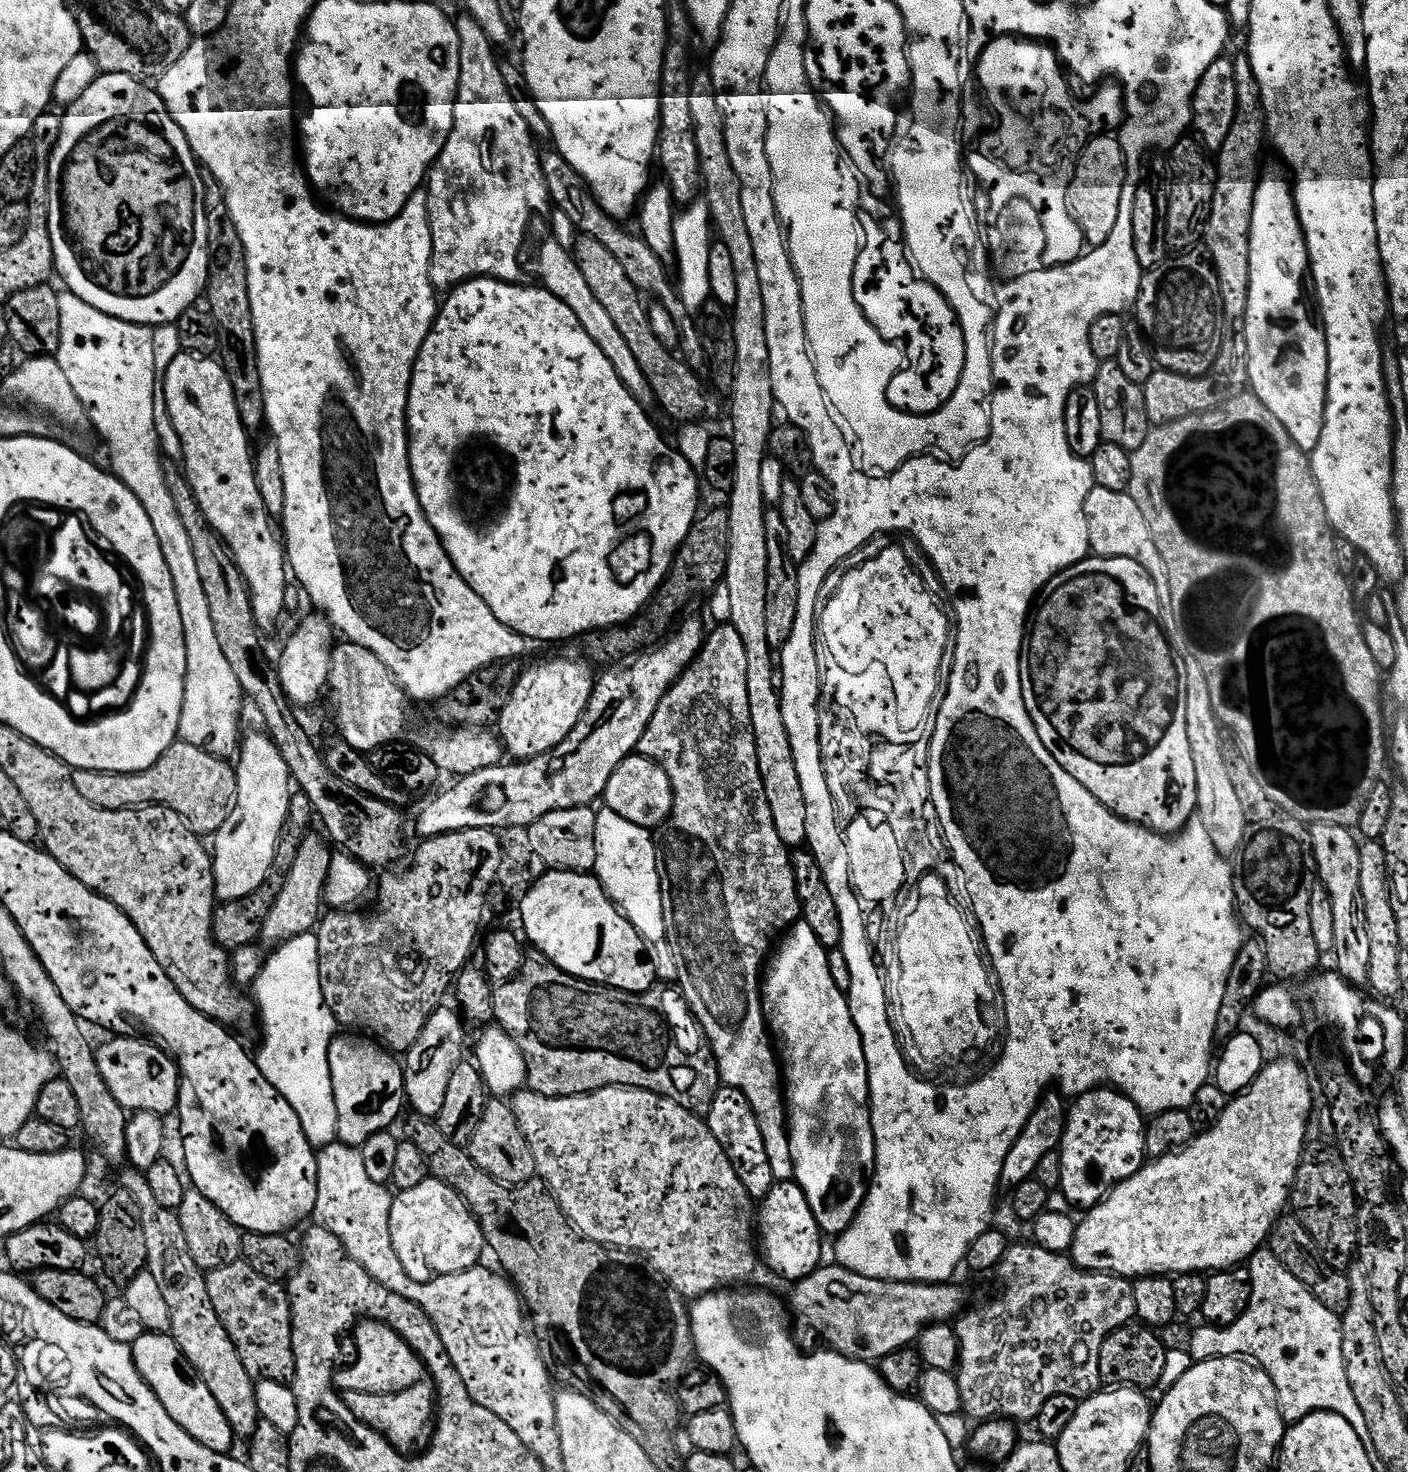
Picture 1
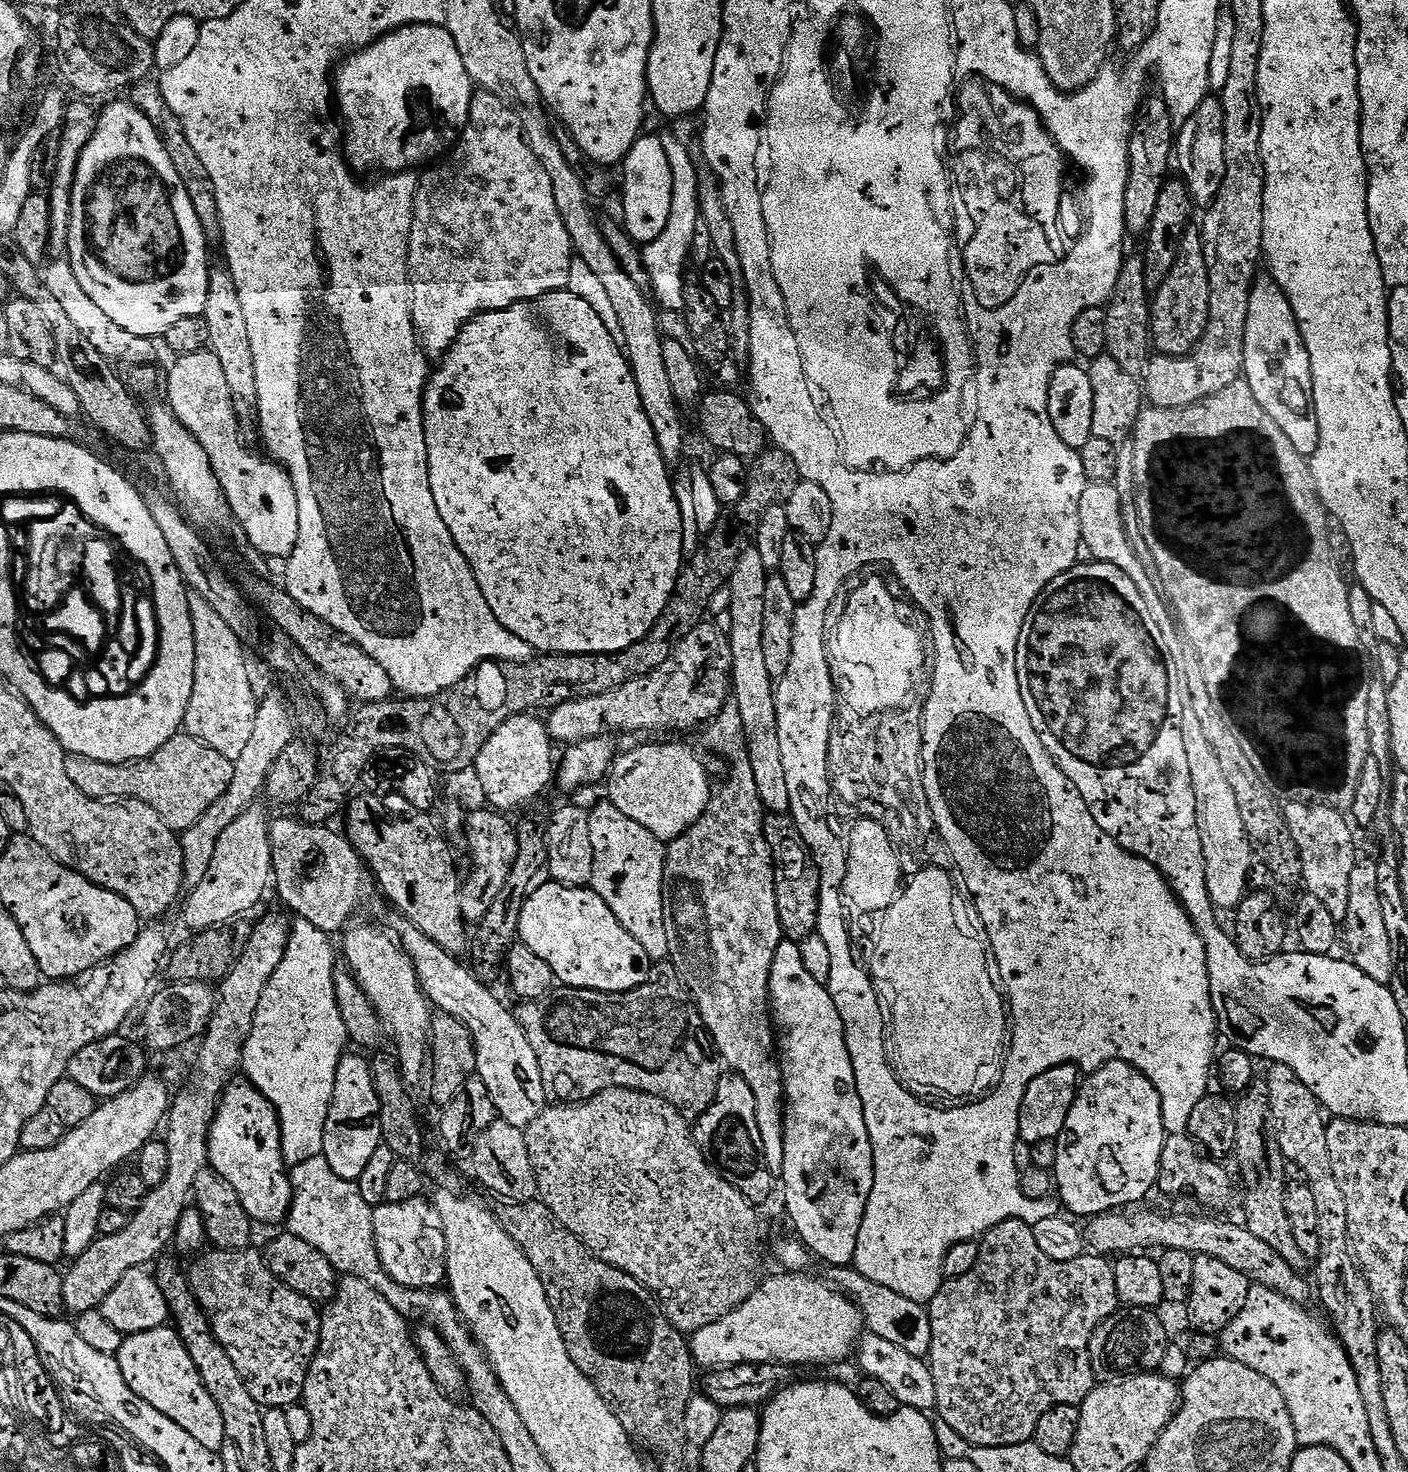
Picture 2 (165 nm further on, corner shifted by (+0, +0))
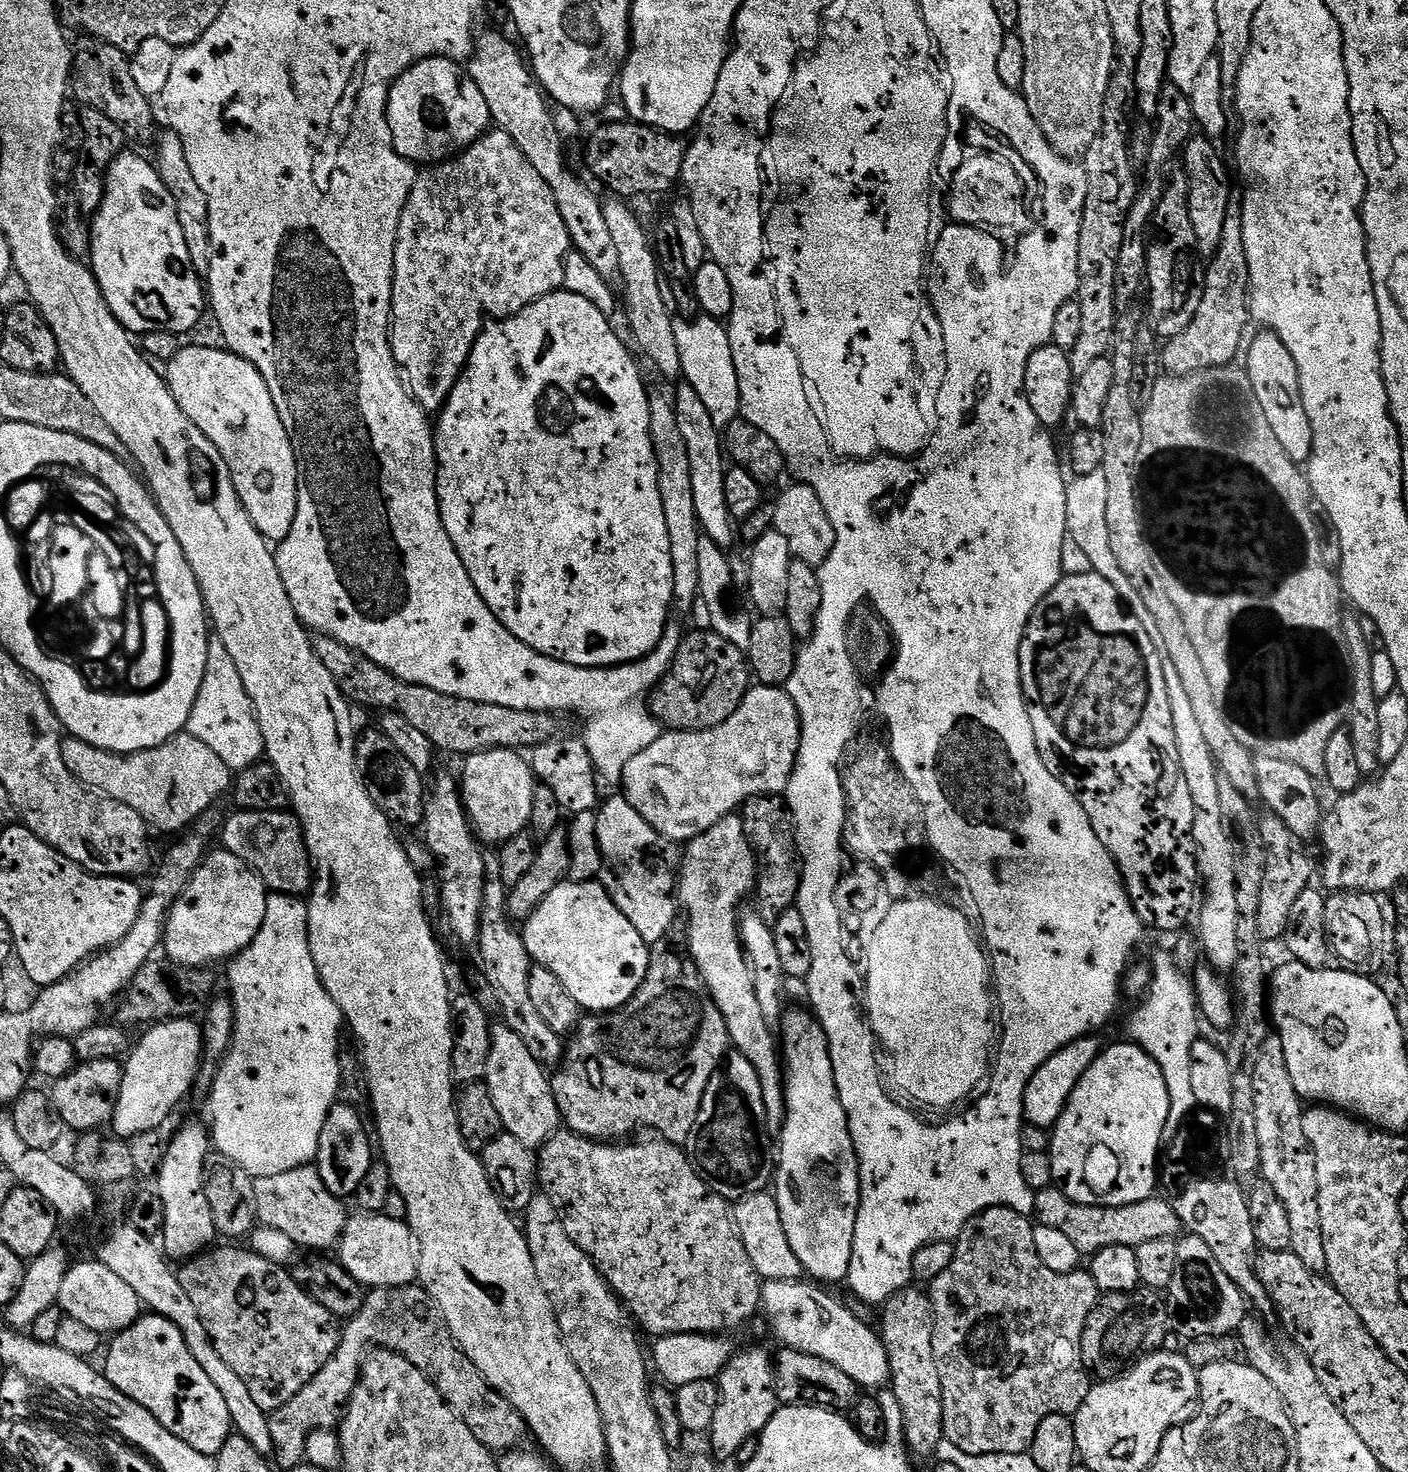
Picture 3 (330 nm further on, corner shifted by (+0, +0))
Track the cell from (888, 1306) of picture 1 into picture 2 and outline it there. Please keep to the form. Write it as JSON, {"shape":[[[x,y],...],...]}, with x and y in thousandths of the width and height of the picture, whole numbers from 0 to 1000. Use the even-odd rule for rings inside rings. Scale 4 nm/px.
{"shape":[[[556,863],[552,865],[552,867],[540,869],[538,876],[536,876],[527,887],[516,893],[516,895],[510,895],[510,898],[504,898],[504,901],[499,901],[499,904],[491,906],[491,923],[496,929],[498,927],[498,930],[518,929],[525,927],[594,927],[604,918],[606,921],[615,905],[614,896],[608,887],[585,869],[579,870],[577,865]]]}

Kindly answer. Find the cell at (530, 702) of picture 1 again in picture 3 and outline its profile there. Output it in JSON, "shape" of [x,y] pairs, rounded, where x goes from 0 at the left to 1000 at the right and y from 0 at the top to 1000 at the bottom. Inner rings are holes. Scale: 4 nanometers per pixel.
{"shape":[[[352,508],[344,511],[337,511],[332,514],[330,519],[330,533],[328,530],[328,540],[330,541],[330,550],[332,551],[335,559],[337,560],[337,565],[344,574],[352,573],[357,575],[366,568],[373,567],[374,563],[378,558],[379,550],[379,539],[382,532],[381,527],[378,524],[377,518],[372,516],[369,510],[362,508]]]}

